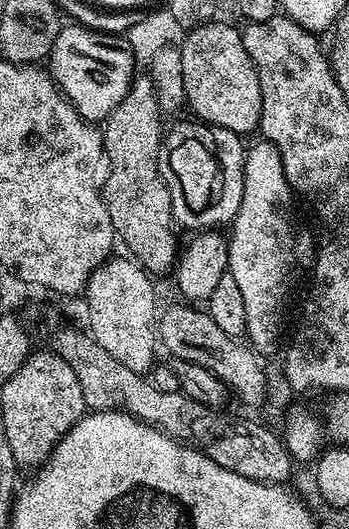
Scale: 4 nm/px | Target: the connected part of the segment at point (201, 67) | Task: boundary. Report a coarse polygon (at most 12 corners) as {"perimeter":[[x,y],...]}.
{"perimeter":[[196,25],[179,49],[187,105],[240,135],[261,119],[242,32]]}

